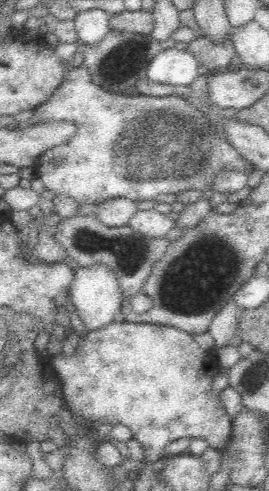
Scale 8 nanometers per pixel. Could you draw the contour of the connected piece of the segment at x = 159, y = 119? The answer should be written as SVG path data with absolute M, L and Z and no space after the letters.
M82 64L63 77L60 87L46 103L34 108L31 125L56 121L73 121L76 124L75 134L38 156L40 173L36 173L36 177L42 180L46 189L55 197L71 198L79 206L98 205L115 198L127 198L137 202L155 201L161 194L176 196L187 190L200 190L205 193L211 189L216 175L223 170L240 170L248 175L253 171L249 161L240 156L240 152L226 140L224 132L210 124L210 120L192 104L190 98L175 93L165 96L112 93L104 86L96 84L88 68Z

